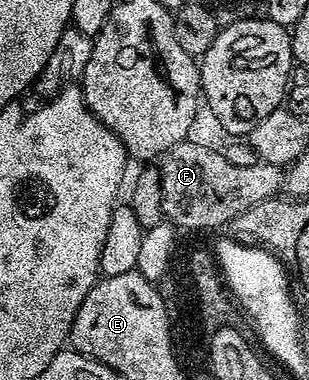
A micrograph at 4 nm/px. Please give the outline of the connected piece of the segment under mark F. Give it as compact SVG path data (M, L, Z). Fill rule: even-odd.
M190 138L176 144L159 164L165 220L178 229L228 225L234 212L272 200L280 193L277 191L282 191L286 177L282 165L258 162L251 166L235 166L227 160L224 151L216 152L205 144L196 144L195 140Z

